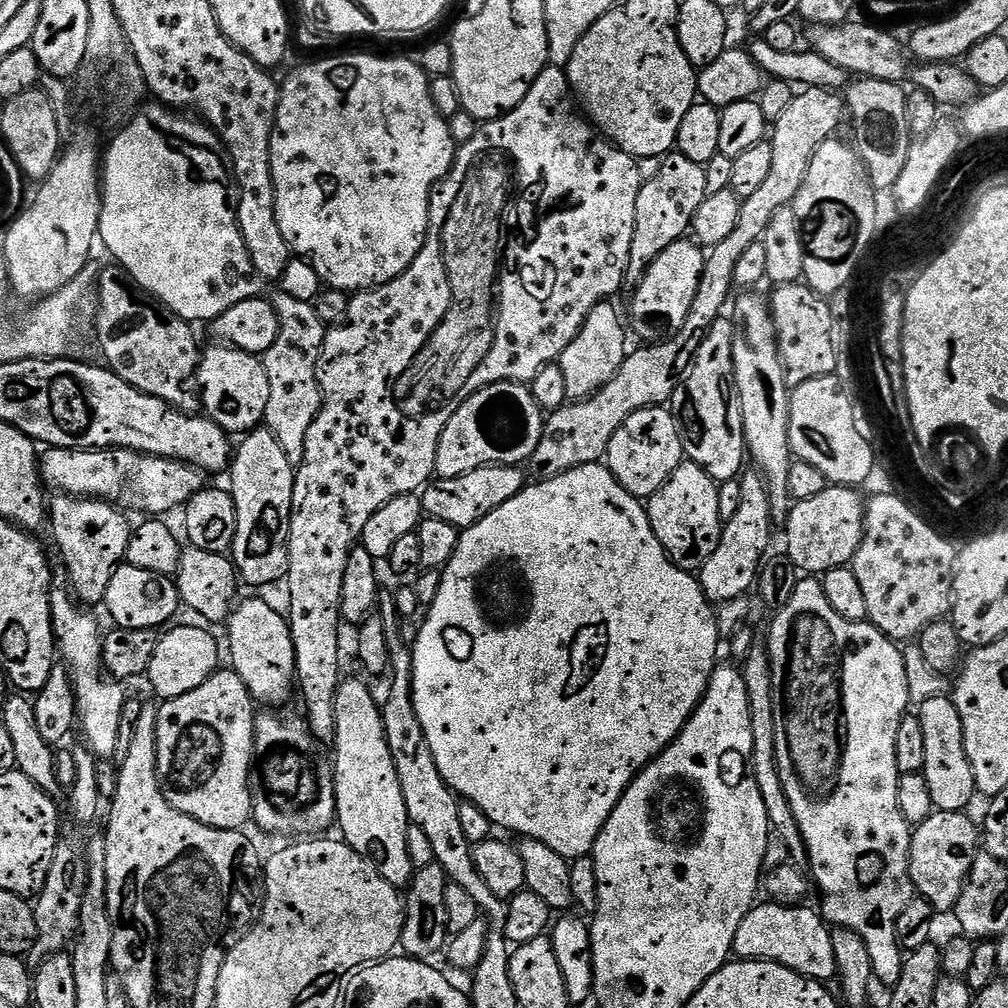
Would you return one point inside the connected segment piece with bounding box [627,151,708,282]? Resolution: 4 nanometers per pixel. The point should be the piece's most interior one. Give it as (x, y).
(667, 203)

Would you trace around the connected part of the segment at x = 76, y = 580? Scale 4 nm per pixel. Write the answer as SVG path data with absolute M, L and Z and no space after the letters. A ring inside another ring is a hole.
M63 494L51 497L50 528L52 524L56 548L68 567L68 580L73 588L71 591L81 605L99 605L106 594L106 586L110 586L110 578L125 563L132 528L119 510L121 511L115 503L103 498L81 498Z

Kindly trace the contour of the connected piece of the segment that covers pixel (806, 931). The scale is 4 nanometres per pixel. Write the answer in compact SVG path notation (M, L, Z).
M775 902L757 903L742 918L742 926L738 926L738 934L734 934L733 953L741 960L769 960L775 964L786 966L797 972L799 976L807 976L810 980L828 982L836 976L836 958L832 945L832 934L823 915L805 906L785 906Z

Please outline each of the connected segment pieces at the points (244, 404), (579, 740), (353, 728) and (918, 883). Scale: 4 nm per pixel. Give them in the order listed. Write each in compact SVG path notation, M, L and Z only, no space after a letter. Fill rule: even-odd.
M223 342L203 349L194 377L200 383L198 396L209 420L229 434L247 434L263 421L270 402L270 378L259 355L244 352ZM257 423L257 424L256 424Z
M597 462L578 466L566 474L550 476L532 483L525 486L518 494L514 494L514 498L510 498L510 502L502 502L502 506L498 506L498 510L486 514L486 518L482 518L474 526L461 531L458 546L454 550L450 562L444 565L440 573L442 586L438 586L438 598L434 598L434 602L427 605L428 617L425 618L424 625L421 626L420 633L416 636L416 644L411 645L412 701L414 702L414 710L418 710L418 722L422 722L422 730L426 730L426 742L430 742L430 754L434 754L434 762L438 762L438 774L442 774L442 778L452 787L452 791L456 793L457 797L461 801L478 806L478 810L482 810L482 814L486 814L486 818L490 818L490 822L497 829L505 828L508 832L517 832L517 837L546 842L546 846L550 846L550 850L562 854L565 860L571 862L591 853L592 847L596 845L598 834L610 818L614 806L618 806L618 802L631 784L633 776L637 776L650 761L656 759L669 744L674 742L677 734L684 729L686 722L692 717L694 710L700 704L700 700L706 694L708 683L712 681L712 675L716 673L718 667L716 655L720 652L722 637L716 625L717 613L714 611L713 605L705 598L704 592L700 588L699 579L693 573L683 572L677 564L672 563L662 546L662 542L658 542L658 538L650 526L647 507L637 497L630 495L603 463Z
M345 679L336 695L336 756L334 775L336 778L336 824L344 843L355 852L365 856L380 871L382 878L395 888L404 890L412 882L414 869L410 850L406 846L409 818L406 798L402 798L402 786L398 786L398 770L394 770L394 758L386 742L386 730L380 713L381 705L372 697L372 692L360 680Z
M933 811L926 822L915 825L908 861L913 889L937 913L951 913L962 894L976 857L982 848L982 832L964 812Z

